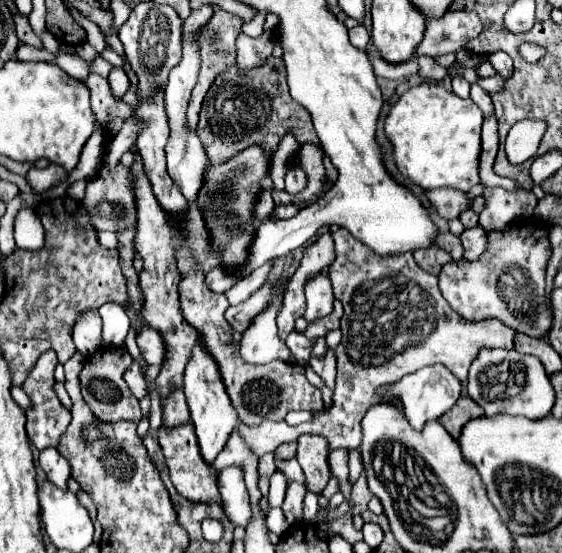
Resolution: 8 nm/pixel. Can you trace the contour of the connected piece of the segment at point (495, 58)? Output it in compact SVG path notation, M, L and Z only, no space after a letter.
M494 52L490 54L490 62L494 64L494 68L498 70L500 76L512 76L512 60L506 52Z

